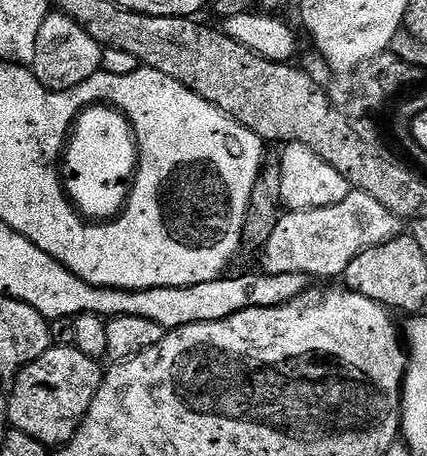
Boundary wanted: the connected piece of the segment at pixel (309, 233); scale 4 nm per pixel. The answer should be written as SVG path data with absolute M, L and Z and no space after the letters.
M352 189L341 204L316 210L292 210L284 213L273 236L261 251L262 269L267 274L308 274L311 278L342 276L345 268L362 250L380 246L400 237L401 219L385 204L377 204L363 190Z

